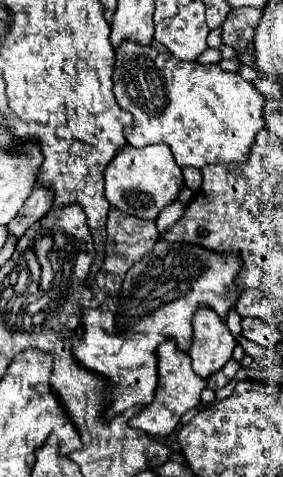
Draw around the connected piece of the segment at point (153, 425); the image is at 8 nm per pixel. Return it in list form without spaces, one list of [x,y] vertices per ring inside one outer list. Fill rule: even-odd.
[[[164,340],[158,350],[158,386],[156,386],[156,394],[154,400],[150,404],[146,404],[132,420],[130,426],[132,428],[140,428],[144,432],[148,432],[150,436],[168,436],[176,424],[180,422],[182,414],[190,408],[194,408],[200,402],[200,392],[206,388],[206,380],[202,380],[194,370],[192,370],[192,360],[188,356],[188,352],[180,352],[180,348],[176,348],[178,344],[172,340]]]

